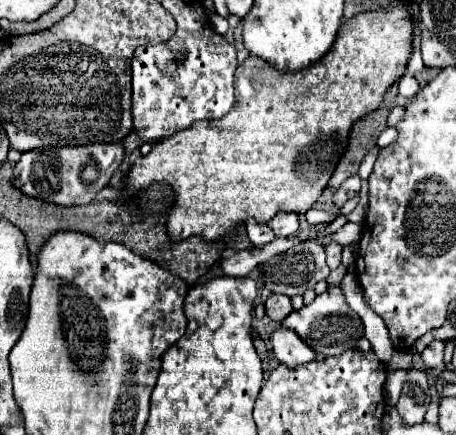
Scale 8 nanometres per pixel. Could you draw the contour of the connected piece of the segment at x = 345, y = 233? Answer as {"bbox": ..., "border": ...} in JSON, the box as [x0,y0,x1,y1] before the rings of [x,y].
{"bbox":[316,223,362,245],"border":[[[346,223],[338,233],[328,235],[328,237],[318,237],[316,241],[322,243],[322,245],[326,245],[330,241],[338,241],[340,245],[348,245],[348,243],[360,241],[360,231],[362,231],[362,225],[360,223]]]}

